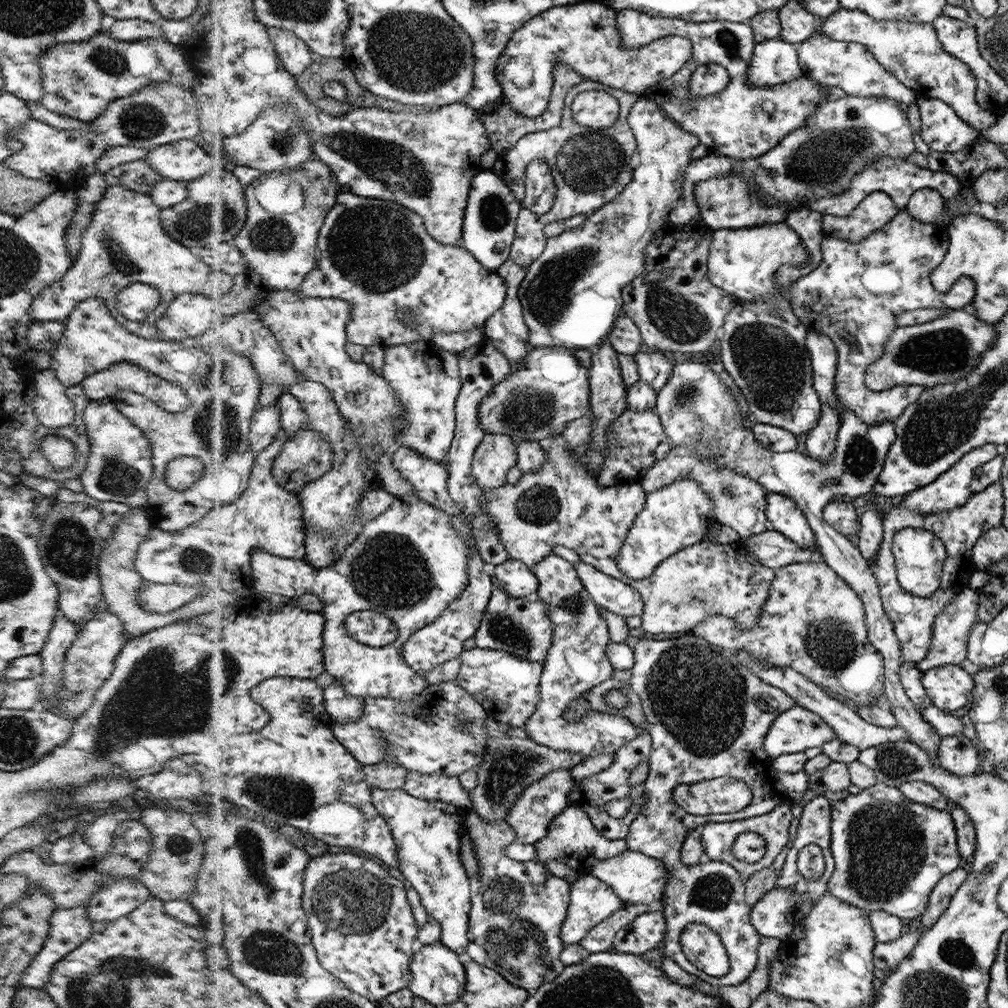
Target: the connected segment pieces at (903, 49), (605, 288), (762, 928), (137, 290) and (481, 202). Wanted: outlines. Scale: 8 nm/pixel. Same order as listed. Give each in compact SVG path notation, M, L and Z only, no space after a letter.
M842 7L834 15L823 19L818 29L832 40L863 44L888 72L911 88L918 99L930 95L946 102L978 131L988 130L997 122L998 116L976 101L974 72L959 57L952 56L943 48L933 23L912 23L904 19L876 20L868 13Z
M645 93L639 97L630 114L630 125L638 141L640 166L634 169L632 182L620 195L595 210L582 226L562 230L547 238L542 254L528 267L518 288L524 321L529 329L529 342L534 347L559 347L568 350L595 351L607 342L612 328L622 314L622 288L646 272L646 248L658 234L671 211L683 196L687 168L691 164L690 151L701 142L695 133L686 131L665 113L659 102Z
M772 888L752 906L751 921L758 932L785 941L793 932L785 914L790 911L795 898L799 898L799 893L794 892L794 888Z
M132 283L118 293L115 314L137 323L146 319L156 309L160 300L156 287Z
M483 170L472 184L472 204L468 206L468 220L464 220L464 244L484 267L497 271L511 256L511 244L515 240L515 226L522 204L516 200L511 188L492 170Z

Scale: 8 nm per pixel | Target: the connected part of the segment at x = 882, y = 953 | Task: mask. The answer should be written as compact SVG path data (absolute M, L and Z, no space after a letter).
M916 925L916 930L904 932L896 940L887 943L876 944L875 963L876 967L886 972L894 970L898 963L912 952L917 940L924 934L921 928Z

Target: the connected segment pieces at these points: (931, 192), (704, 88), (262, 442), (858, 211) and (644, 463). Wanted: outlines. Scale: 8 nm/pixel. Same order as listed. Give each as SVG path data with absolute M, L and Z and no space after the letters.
M922 188L911 196L906 211L922 224L948 225L952 218L946 215L946 200L943 195L932 188Z
M704 64L692 72L688 89L690 89L691 98L697 98L697 96L709 96L724 91L728 83L729 74L723 66Z
M278 403L259 409L252 420L251 444L257 454L271 447L284 430L282 407Z
M873 192L850 215L822 214L823 232L828 237L858 242L889 223L900 213L888 194Z
M630 408L616 419L611 435L607 436L607 444L608 460L596 478L598 485L602 487L611 487L614 484L641 484L642 477L646 475L648 469L656 461L666 457L672 448L667 431L656 412L650 410L638 412Z

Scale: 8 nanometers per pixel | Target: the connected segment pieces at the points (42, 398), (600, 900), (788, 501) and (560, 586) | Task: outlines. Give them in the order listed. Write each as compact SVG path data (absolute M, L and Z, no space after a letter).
M51 370L36 371L33 414L50 428L68 428L74 420L74 402L66 395L66 386Z
M591 874L571 883L570 906L562 929L564 944L579 943L594 926L622 908L623 902L608 884Z
M783 493L767 495L767 520L769 527L794 540L802 548L817 546L817 542L799 504Z
M552 552L550 556L536 563L532 571L539 583L537 594L543 598L544 604L548 604L555 632L550 654L544 663L543 679L540 681L541 698L538 710L523 727L530 739L538 744L556 750L582 753L584 759L615 753L640 735L640 727L628 717L607 708L602 711L588 709L582 720L569 721L566 717L571 703L585 696L593 687L620 675L607 655L607 646L611 643L610 626L604 619L600 606L579 580L573 562Z

